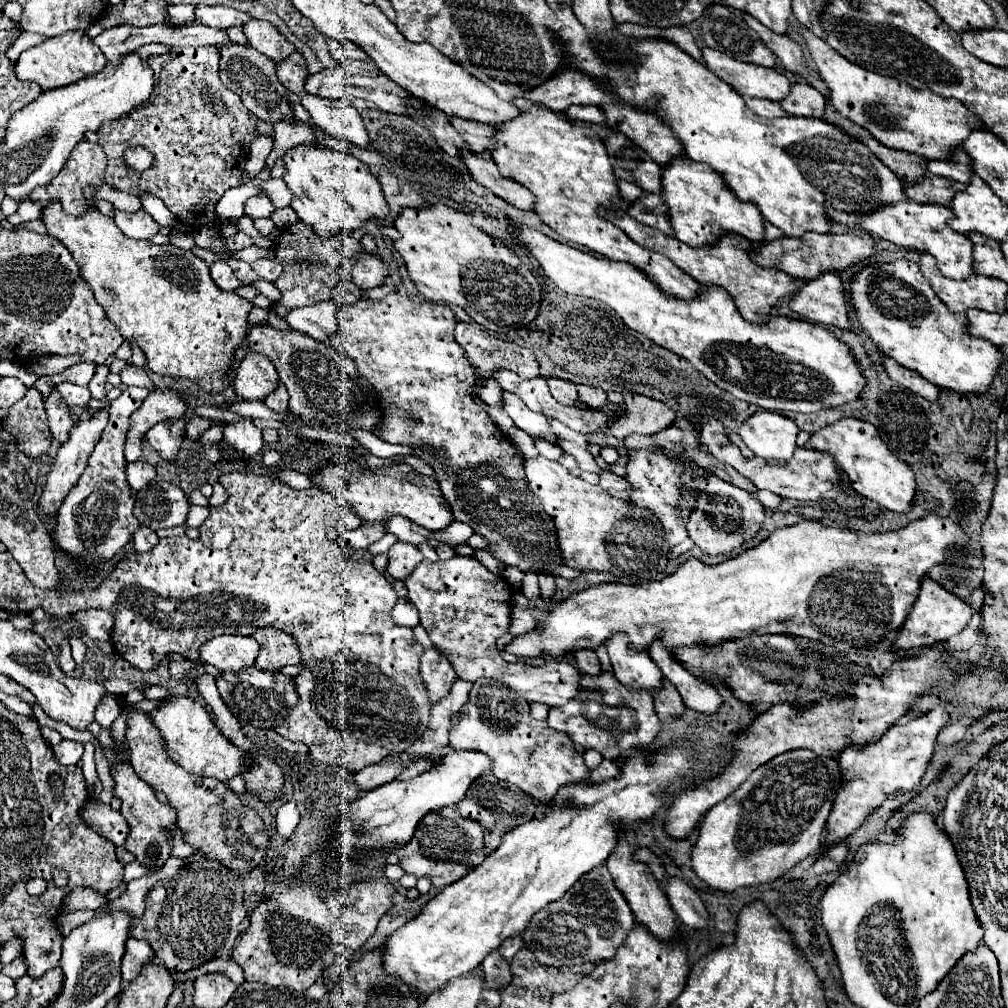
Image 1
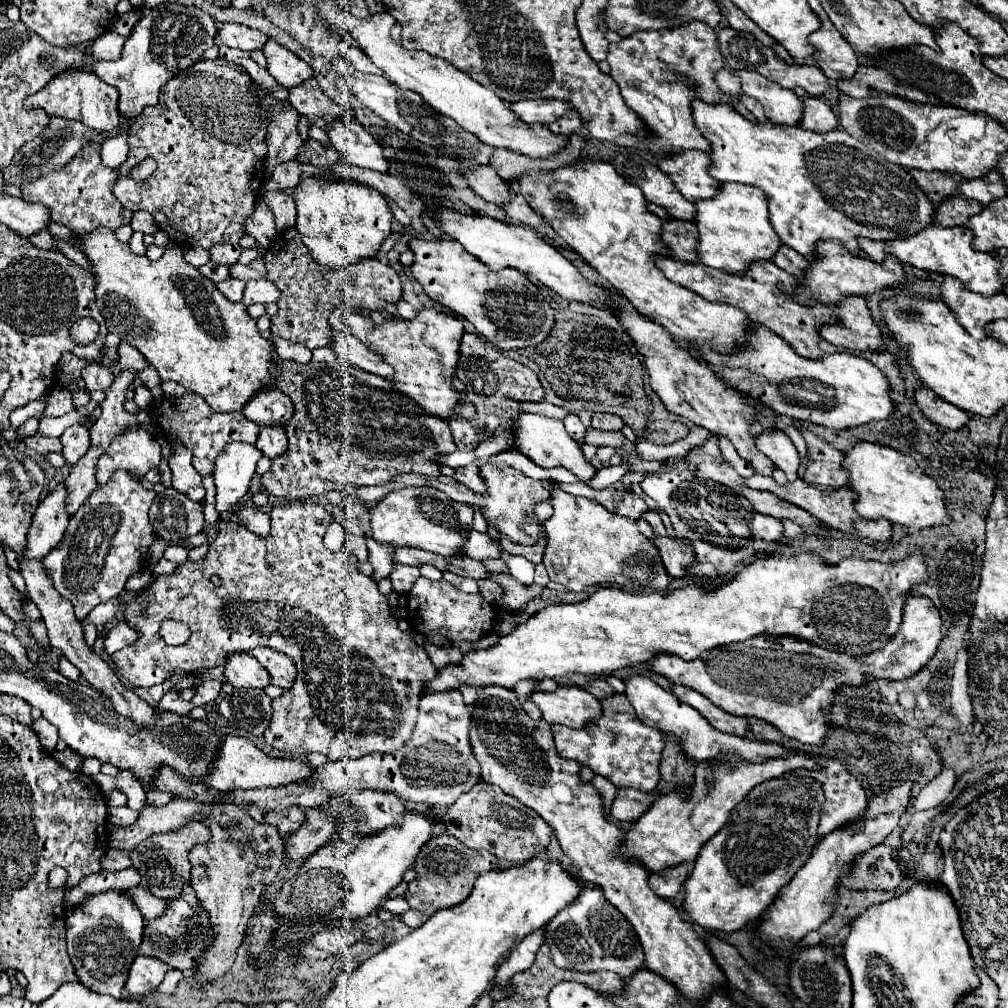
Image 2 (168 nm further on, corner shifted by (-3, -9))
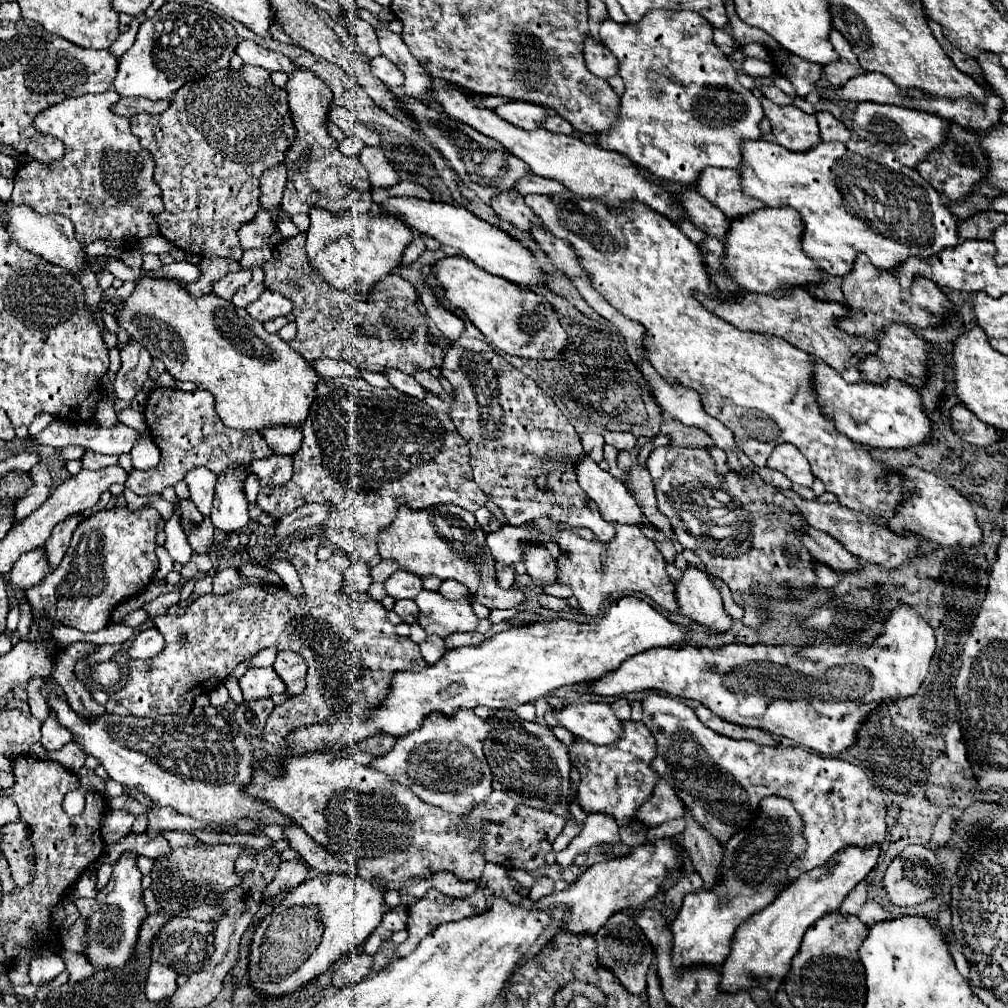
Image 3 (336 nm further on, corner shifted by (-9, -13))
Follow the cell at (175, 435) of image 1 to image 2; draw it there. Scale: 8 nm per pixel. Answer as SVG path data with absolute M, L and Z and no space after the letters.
M168 441L172 447L168 465L172 469L172 487L188 495L192 501L202 501L206 495L206 489L202 485L202 475L194 469L192 465L192 453L188 449L182 449L182 445L174 445Z

